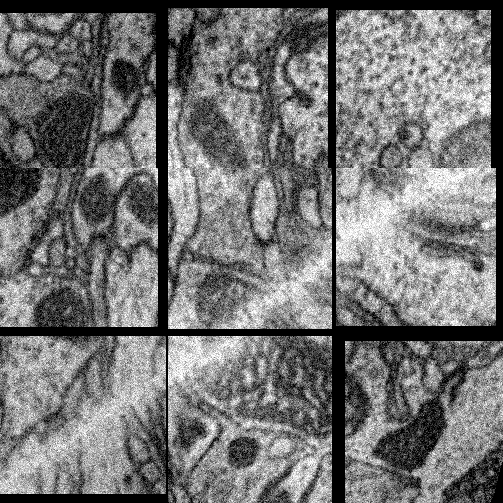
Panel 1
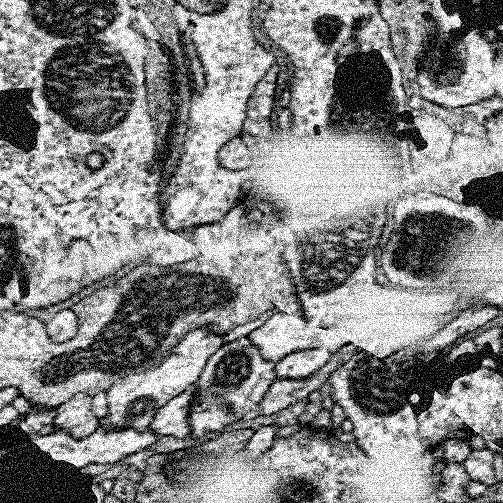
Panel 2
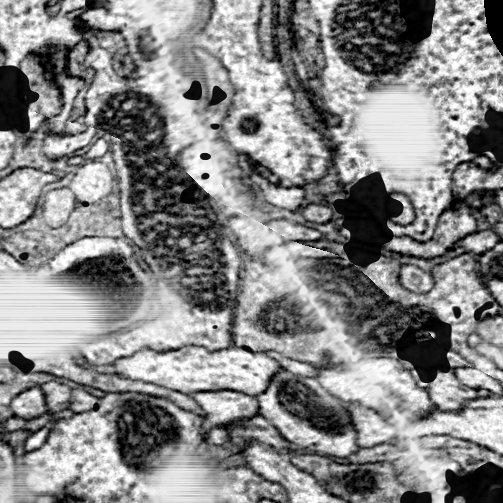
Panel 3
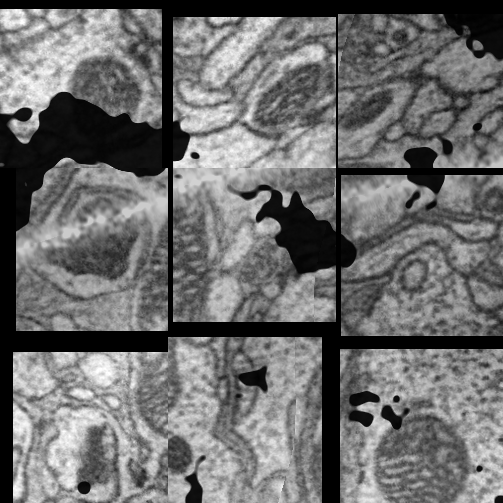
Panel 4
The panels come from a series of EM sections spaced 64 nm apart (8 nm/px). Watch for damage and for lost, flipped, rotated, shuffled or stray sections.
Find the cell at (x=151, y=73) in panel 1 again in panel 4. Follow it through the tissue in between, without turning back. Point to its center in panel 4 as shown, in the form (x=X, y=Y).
(x=431, y=96)

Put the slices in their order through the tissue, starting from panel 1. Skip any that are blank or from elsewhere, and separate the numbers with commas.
1, 2, 3, 4

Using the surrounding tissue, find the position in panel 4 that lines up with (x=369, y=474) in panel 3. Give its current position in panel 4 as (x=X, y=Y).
(x=328, y=26)

